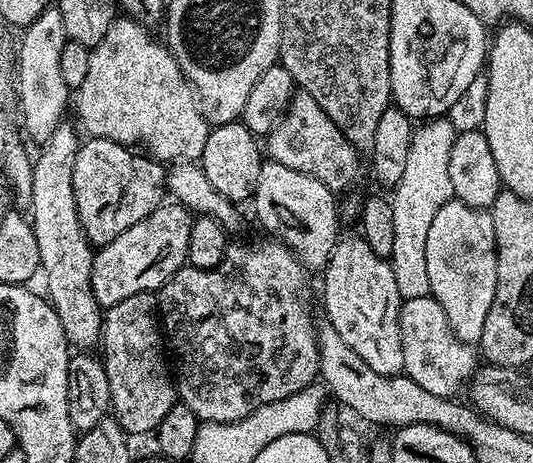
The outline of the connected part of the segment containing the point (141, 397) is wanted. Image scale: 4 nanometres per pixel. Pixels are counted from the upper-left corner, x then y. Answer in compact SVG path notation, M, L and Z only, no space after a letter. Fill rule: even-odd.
M141 292L107 309L100 342L104 346L102 360L108 374L113 419L130 436L157 431L165 415L178 402L175 379L166 370L168 358L157 297L153 293Z

